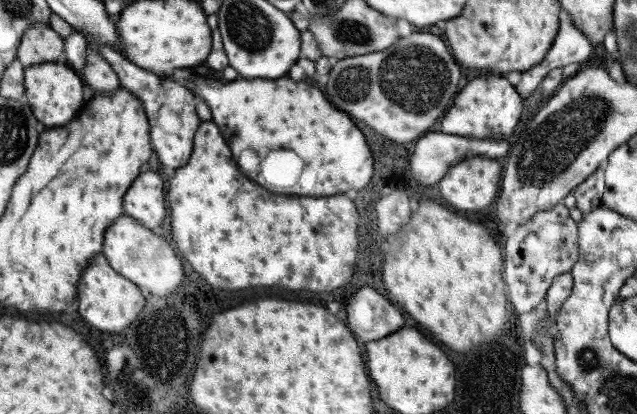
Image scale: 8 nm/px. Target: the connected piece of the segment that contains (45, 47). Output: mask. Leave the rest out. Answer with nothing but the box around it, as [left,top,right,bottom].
[16,23,63,68]

